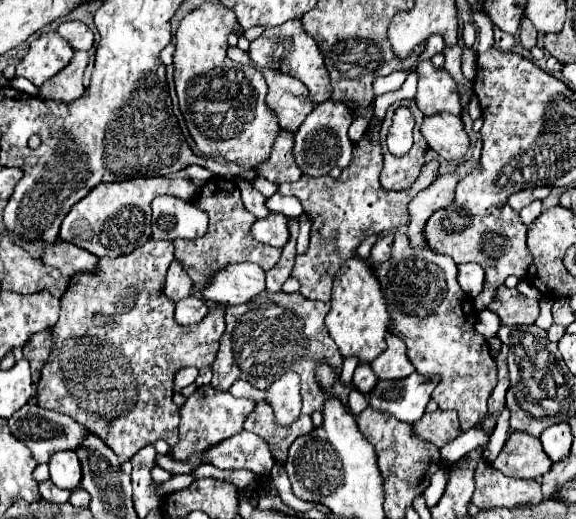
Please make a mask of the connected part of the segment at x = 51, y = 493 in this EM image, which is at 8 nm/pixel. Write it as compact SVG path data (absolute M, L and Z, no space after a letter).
M50 479L40 483L40 495L42 495L42 499L46 499L50 503L66 503L70 499L70 491L56 487Z

